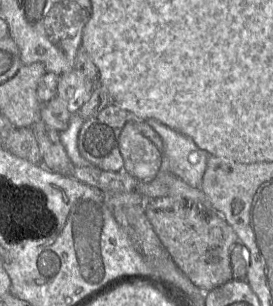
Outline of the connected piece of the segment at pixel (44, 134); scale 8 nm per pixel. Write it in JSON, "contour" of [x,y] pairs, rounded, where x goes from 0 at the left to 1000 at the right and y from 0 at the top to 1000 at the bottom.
{"contour":[[[139,392],[117,415],[168,552],[234,575],[260,575],[271,536],[223,467],[220,435]]]}

